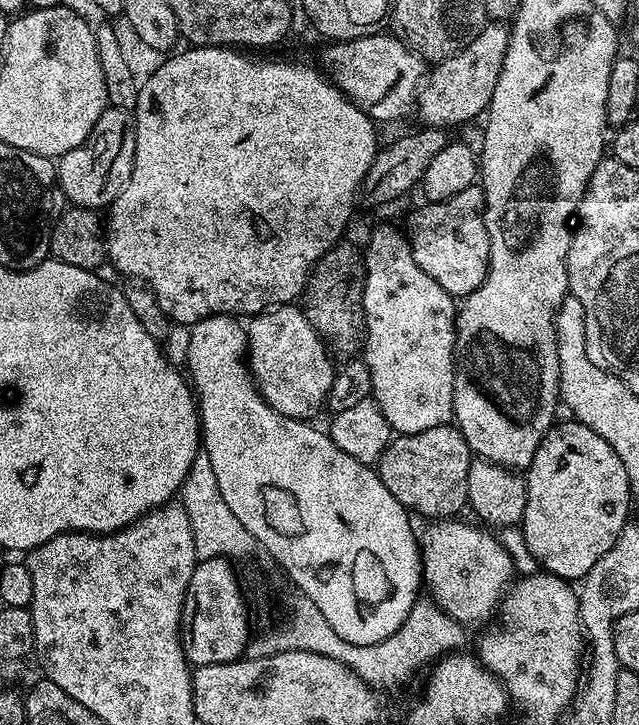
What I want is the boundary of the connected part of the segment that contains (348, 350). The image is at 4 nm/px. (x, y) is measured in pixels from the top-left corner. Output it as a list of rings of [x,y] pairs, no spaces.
[[[337,242],[312,267],[312,275],[308,277],[302,293],[302,307],[305,318],[310,322],[310,326],[314,326],[325,345],[333,353],[341,352],[344,358],[352,358],[362,348],[364,254],[359,247],[356,249],[354,245],[344,243]]]

